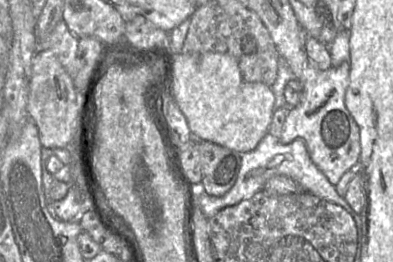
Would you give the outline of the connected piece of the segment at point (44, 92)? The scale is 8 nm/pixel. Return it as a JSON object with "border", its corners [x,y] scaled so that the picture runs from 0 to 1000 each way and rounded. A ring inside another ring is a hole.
{"border":[[[97,187],[81,225],[69,435],[94,485],[107,565],[170,565],[196,546],[209,359],[186,321],[142,210],[120,187]]]}

